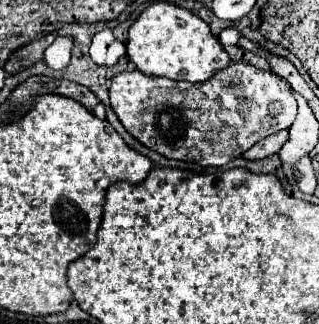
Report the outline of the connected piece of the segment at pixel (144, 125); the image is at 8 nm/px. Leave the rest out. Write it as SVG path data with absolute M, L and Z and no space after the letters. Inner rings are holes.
M246 62L230 64L228 70L220 70L218 74L214 74L214 78L200 84L154 78L138 70L120 72L110 80L110 106L122 126L146 148L162 154L164 158L196 162L202 168L226 166L230 160L242 156L262 138L286 130L296 118L296 100L288 82L276 76L274 72L264 72Z

